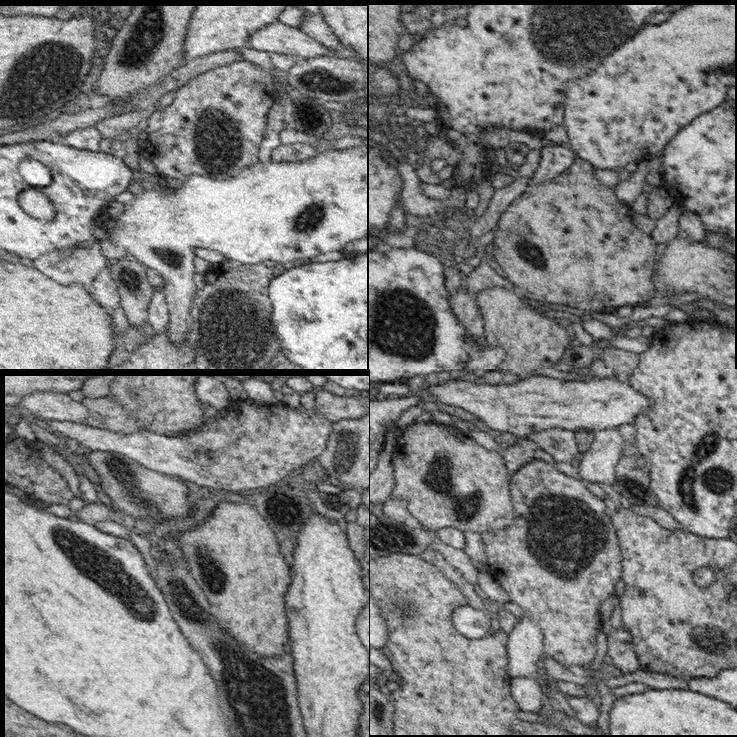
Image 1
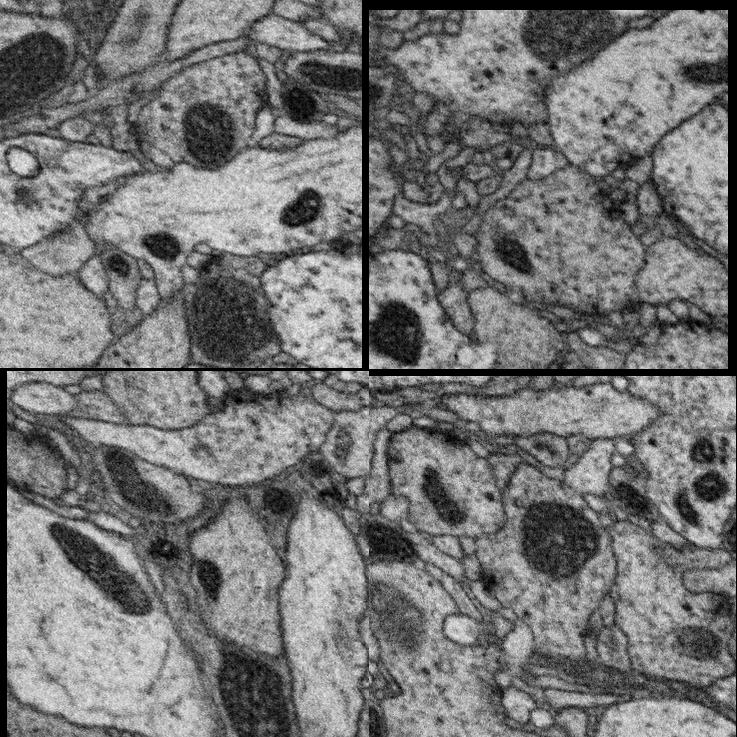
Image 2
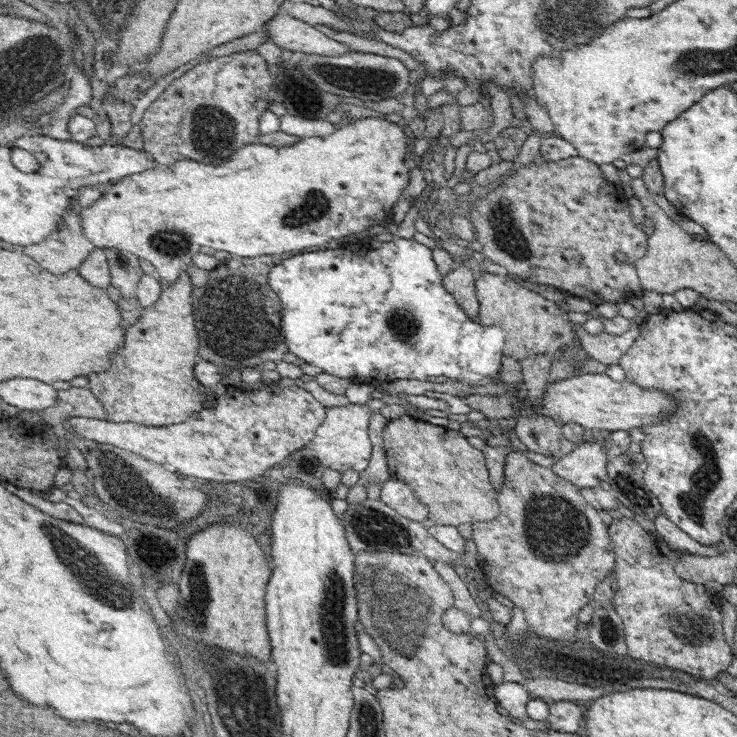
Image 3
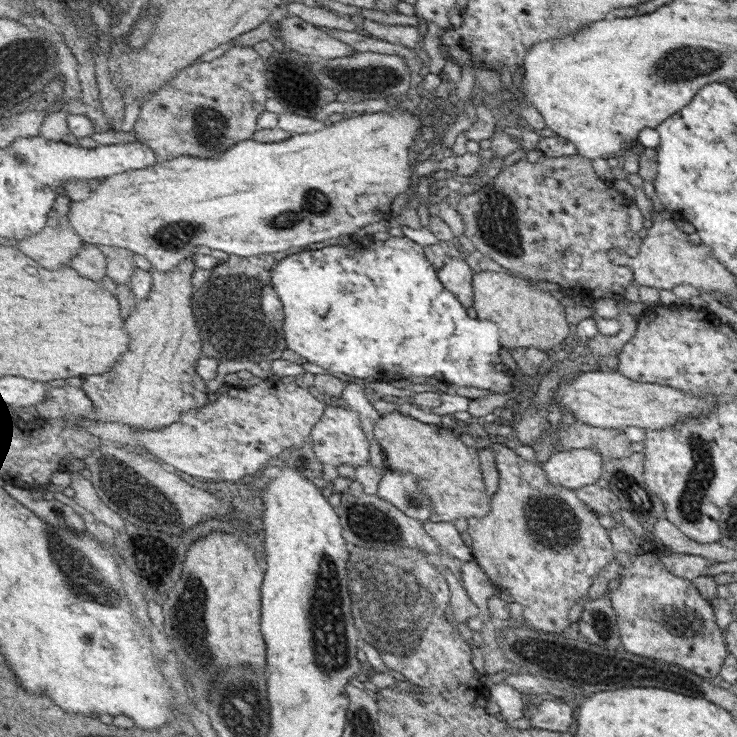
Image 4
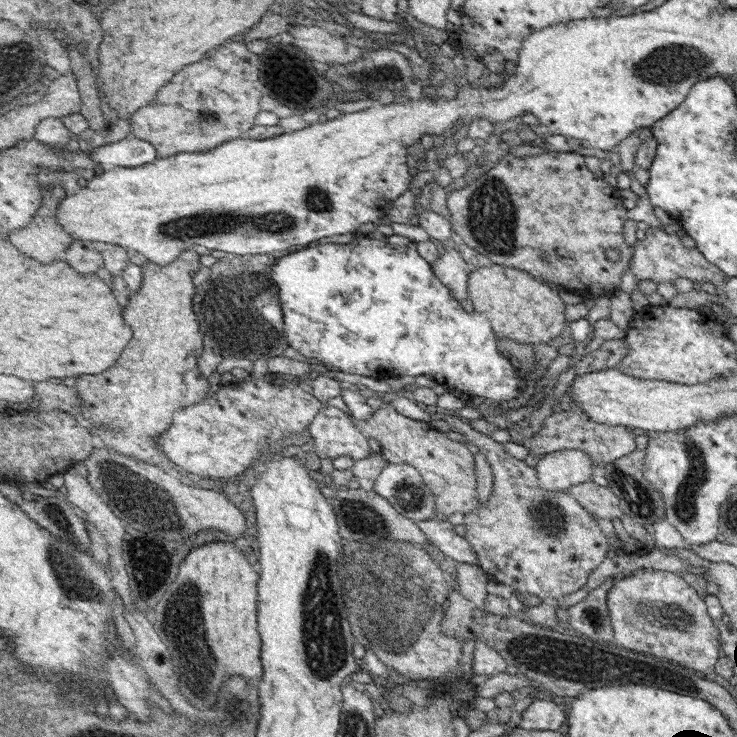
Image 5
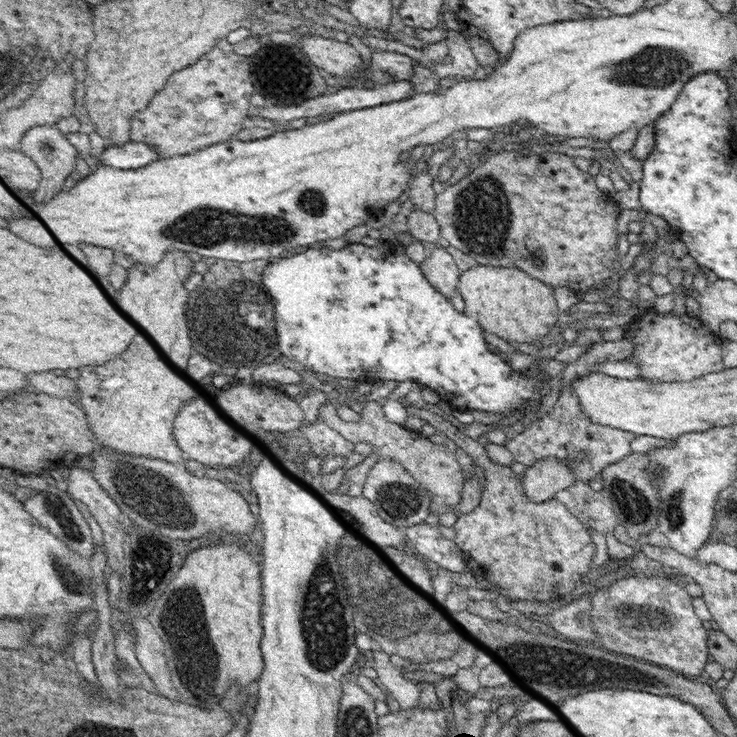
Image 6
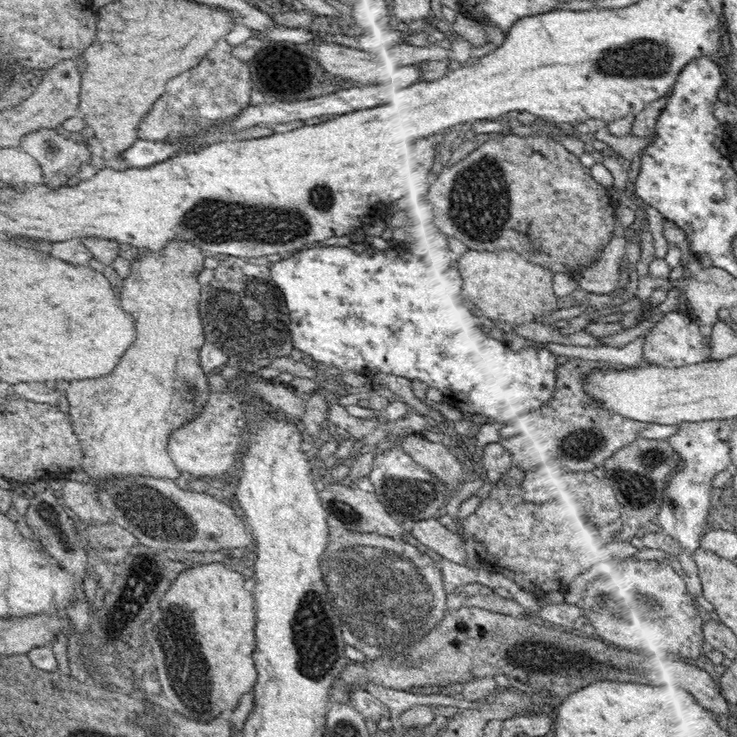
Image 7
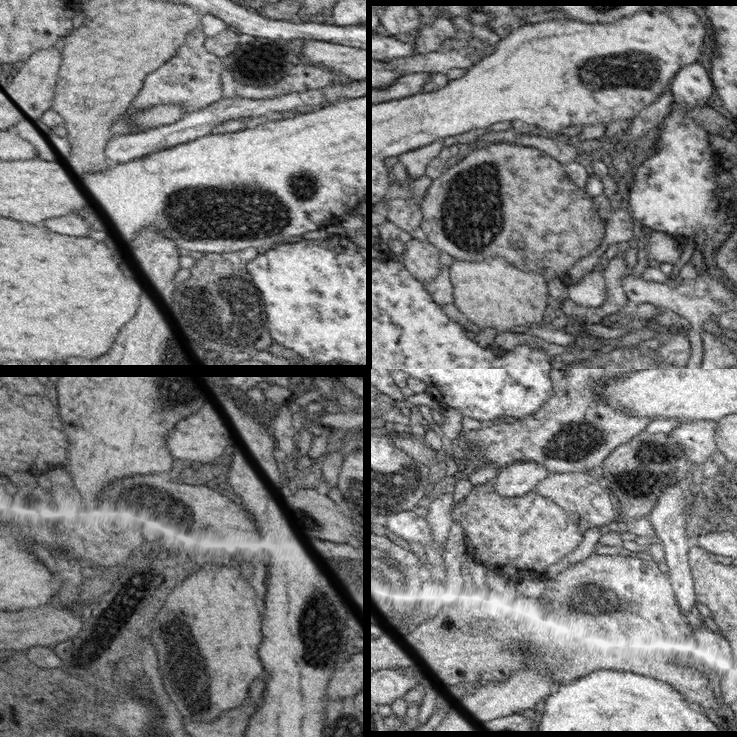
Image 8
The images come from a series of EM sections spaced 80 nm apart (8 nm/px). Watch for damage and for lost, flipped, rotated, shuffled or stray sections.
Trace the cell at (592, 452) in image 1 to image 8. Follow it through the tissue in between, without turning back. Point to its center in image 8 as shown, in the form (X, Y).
(517, 479)

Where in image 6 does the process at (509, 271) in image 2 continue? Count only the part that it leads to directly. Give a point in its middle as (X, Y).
(512, 197)

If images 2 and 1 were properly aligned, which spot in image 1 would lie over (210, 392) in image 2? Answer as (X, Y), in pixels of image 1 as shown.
(209, 397)

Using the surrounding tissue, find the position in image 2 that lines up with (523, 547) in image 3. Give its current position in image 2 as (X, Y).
(522, 554)

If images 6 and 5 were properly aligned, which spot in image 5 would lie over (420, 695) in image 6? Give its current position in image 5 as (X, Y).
(412, 703)

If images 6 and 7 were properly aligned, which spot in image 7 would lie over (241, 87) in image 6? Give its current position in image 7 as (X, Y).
(248, 89)

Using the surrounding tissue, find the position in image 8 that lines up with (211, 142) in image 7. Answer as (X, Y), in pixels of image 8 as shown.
(190, 138)

